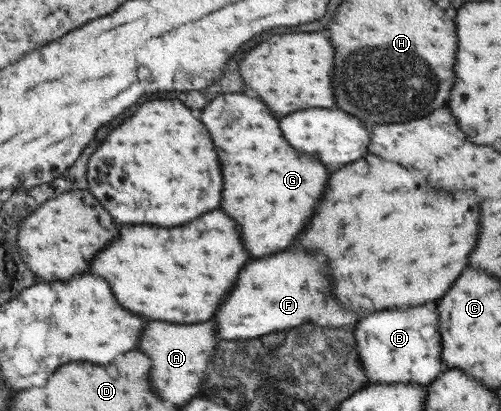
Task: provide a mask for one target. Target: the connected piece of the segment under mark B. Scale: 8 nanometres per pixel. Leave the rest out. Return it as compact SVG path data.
M438 300L429 304L395 310L379 310L363 316L353 330L357 341L357 355L365 370L366 384L417 383L428 385L441 372L446 371L442 362L441 332Z

